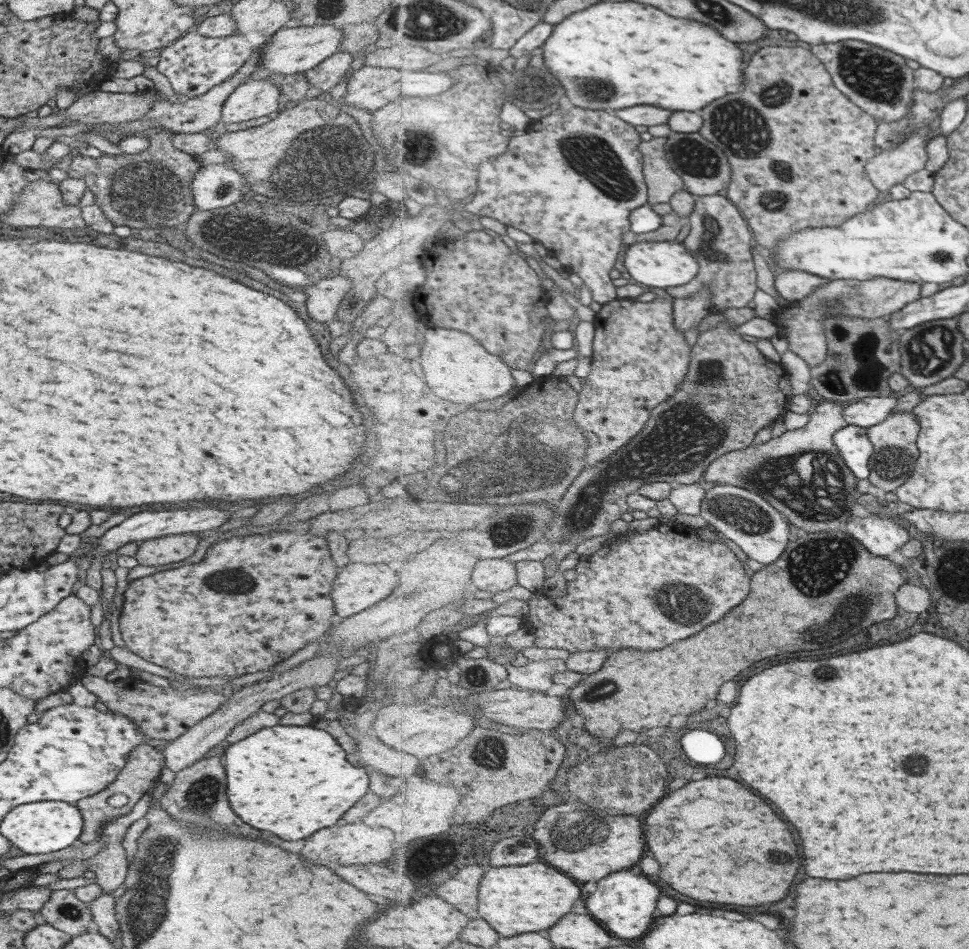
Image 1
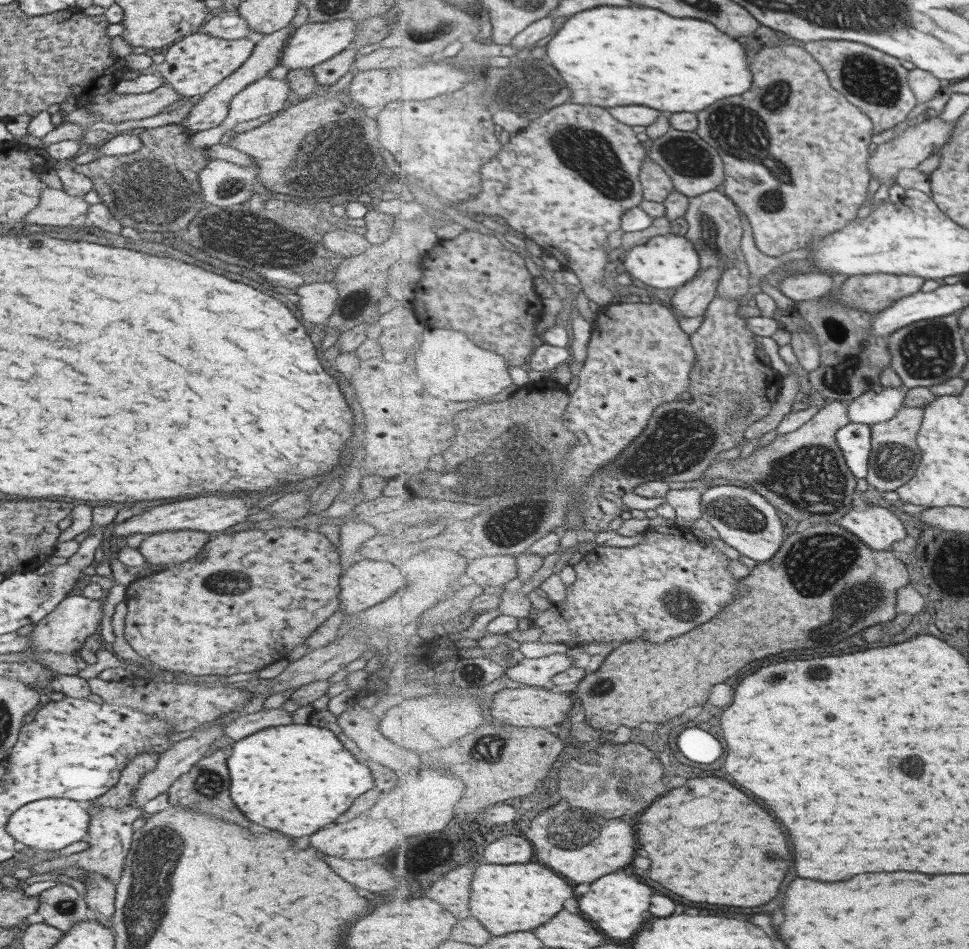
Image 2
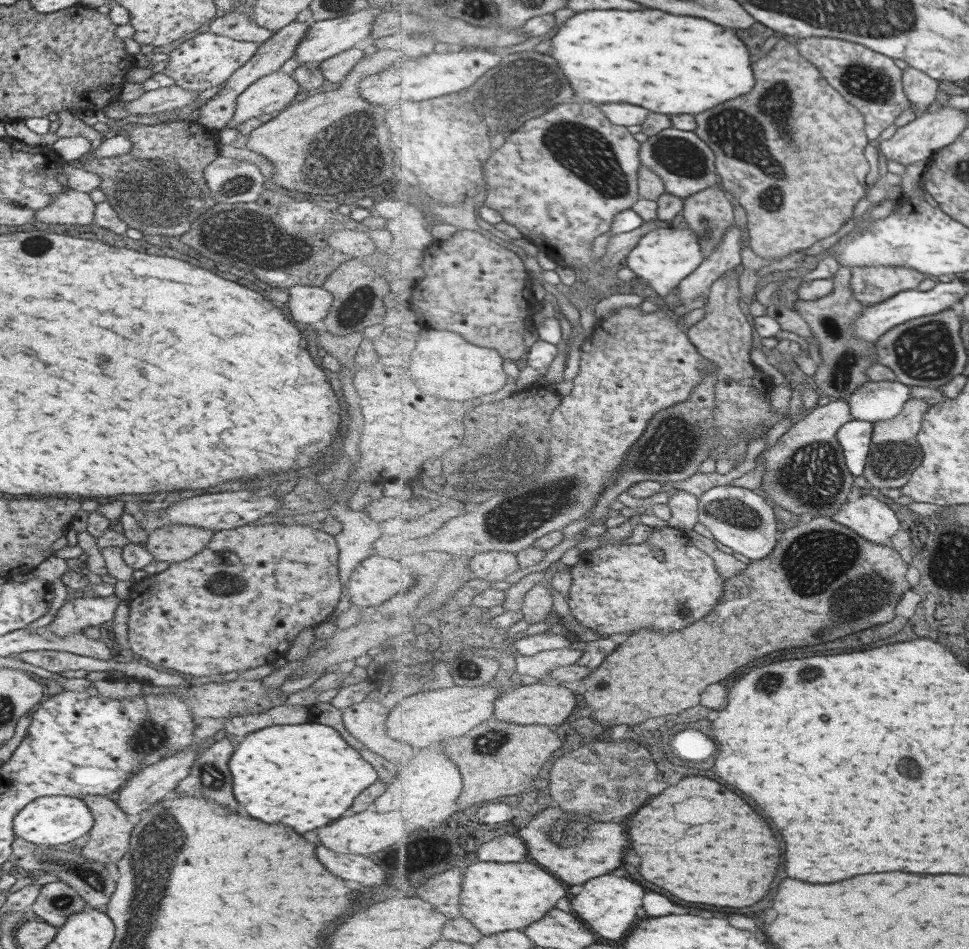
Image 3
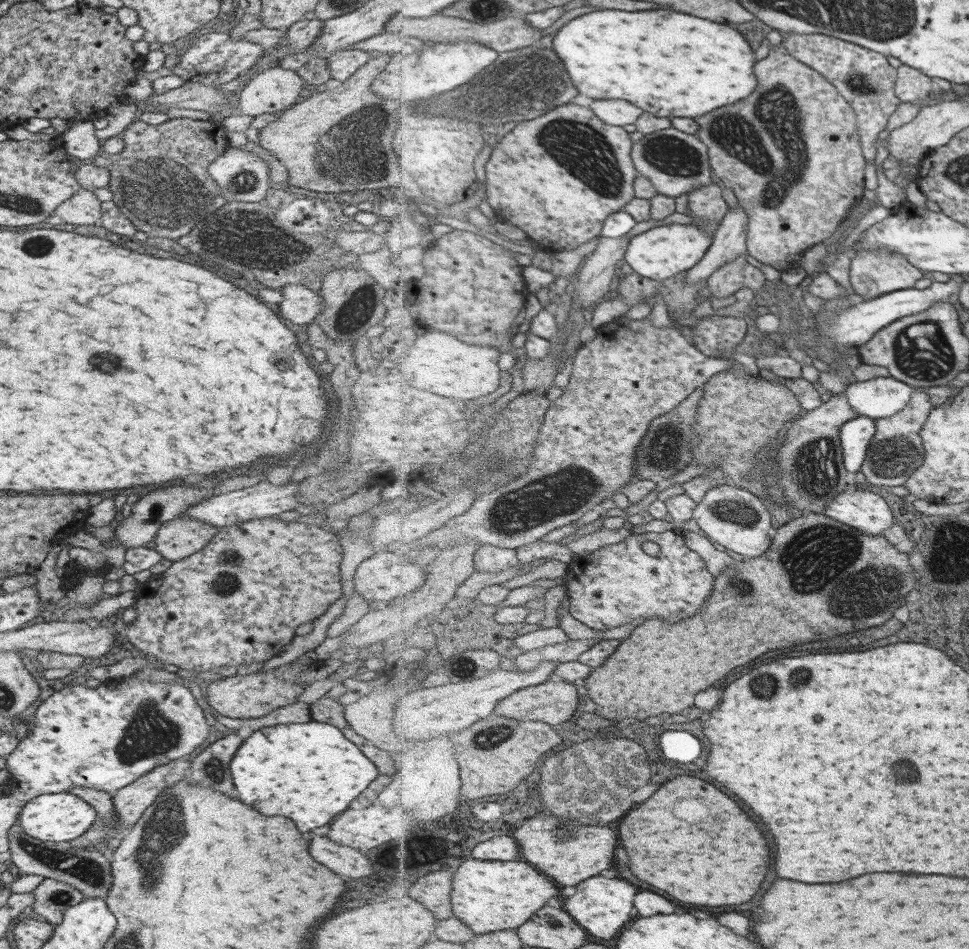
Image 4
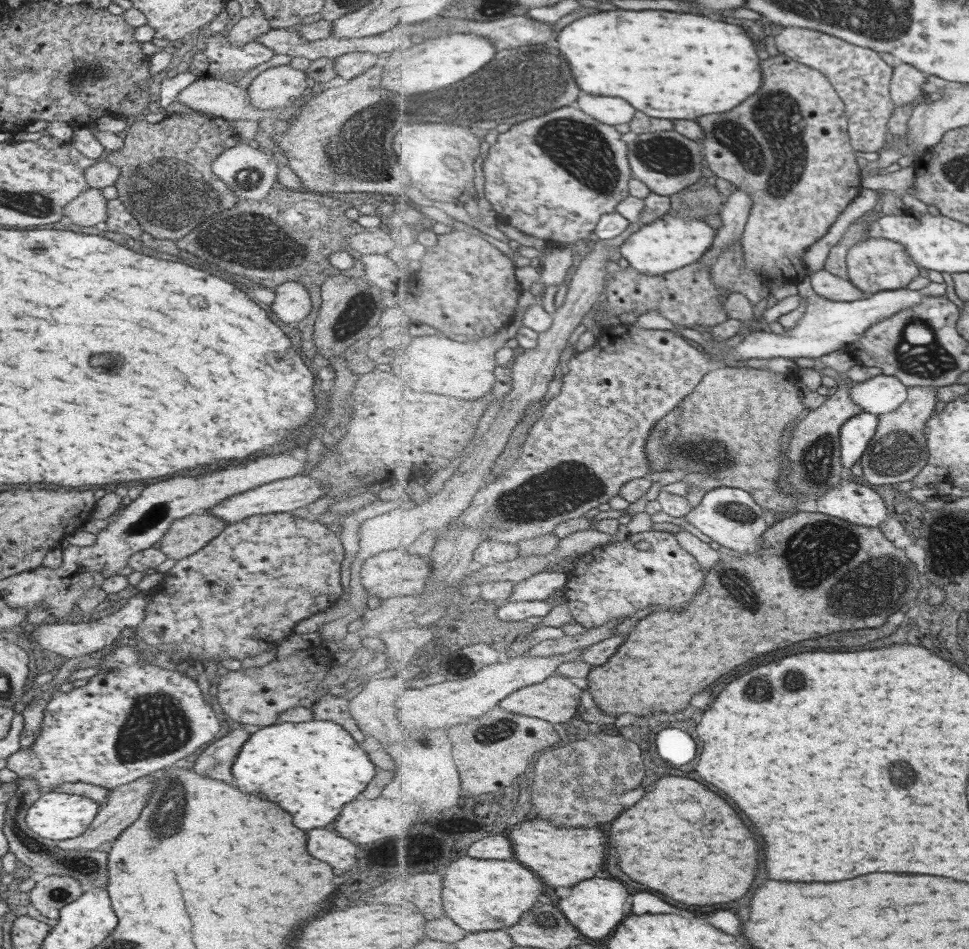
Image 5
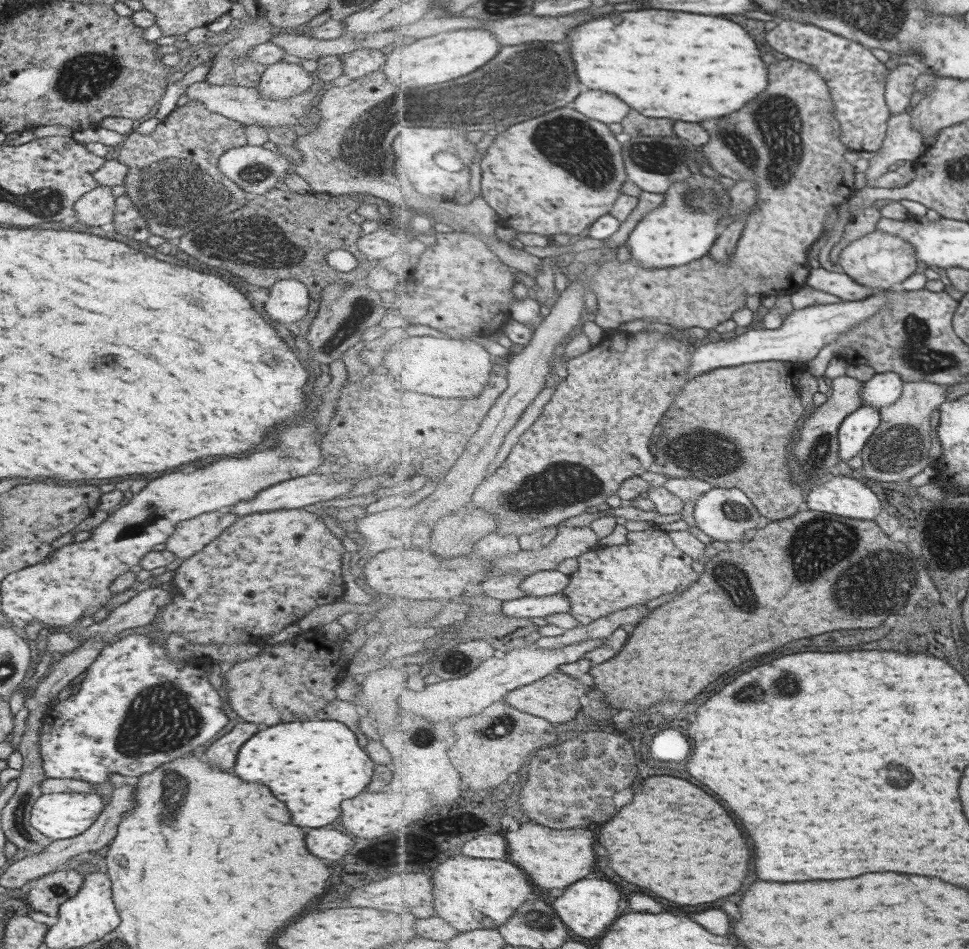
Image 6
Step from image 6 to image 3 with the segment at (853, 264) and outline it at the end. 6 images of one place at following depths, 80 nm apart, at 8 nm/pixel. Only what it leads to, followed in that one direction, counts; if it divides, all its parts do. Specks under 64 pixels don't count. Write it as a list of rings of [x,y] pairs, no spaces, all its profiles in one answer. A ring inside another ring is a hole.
[[[857,266],[852,269],[851,286],[855,299],[873,306],[903,291],[919,288],[929,276],[905,266]]]

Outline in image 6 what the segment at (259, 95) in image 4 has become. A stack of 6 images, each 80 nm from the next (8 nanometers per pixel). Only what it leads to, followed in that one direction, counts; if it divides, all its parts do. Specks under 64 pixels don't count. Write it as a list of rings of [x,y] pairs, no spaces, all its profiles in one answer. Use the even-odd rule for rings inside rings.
[[[279,62],[268,65],[258,78],[256,89],[265,99],[279,100],[308,90],[313,76],[299,64]]]

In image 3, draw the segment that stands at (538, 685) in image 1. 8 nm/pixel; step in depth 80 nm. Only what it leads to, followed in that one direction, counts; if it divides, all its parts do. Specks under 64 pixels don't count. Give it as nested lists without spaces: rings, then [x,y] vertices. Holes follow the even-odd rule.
[[[572,645],[561,649],[544,650],[531,656],[521,655],[517,659],[516,672],[536,682],[546,681],[555,669],[577,663],[582,654],[583,651]]]

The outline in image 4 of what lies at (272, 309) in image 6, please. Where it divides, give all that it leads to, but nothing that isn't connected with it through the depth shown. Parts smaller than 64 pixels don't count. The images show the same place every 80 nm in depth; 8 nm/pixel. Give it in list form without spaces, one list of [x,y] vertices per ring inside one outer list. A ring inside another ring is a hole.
[[[297,284],[280,288],[283,300],[277,304],[279,316],[295,325],[312,325],[323,309],[323,300],[319,292],[313,292]]]

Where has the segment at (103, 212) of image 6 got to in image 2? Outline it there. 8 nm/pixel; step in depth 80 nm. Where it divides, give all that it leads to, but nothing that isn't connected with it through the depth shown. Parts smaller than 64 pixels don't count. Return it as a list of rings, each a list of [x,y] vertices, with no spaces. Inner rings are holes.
[[[43,187],[37,204],[22,218],[22,226],[51,226],[64,229],[85,226],[88,224],[88,206],[81,196],[69,196],[62,190]]]

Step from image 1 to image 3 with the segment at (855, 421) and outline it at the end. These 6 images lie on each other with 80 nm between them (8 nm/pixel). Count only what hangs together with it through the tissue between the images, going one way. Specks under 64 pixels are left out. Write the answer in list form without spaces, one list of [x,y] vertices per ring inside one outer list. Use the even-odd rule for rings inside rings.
[[[871,380],[860,386],[847,401],[855,419],[876,423],[899,416],[909,398],[911,388],[899,380]]]

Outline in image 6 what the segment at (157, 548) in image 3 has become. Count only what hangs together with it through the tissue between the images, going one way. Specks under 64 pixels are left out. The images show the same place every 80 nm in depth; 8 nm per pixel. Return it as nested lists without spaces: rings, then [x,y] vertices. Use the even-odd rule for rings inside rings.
[[[224,510],[209,511],[177,522],[173,532],[164,540],[164,549],[175,558],[187,558],[213,541],[238,516]]]

